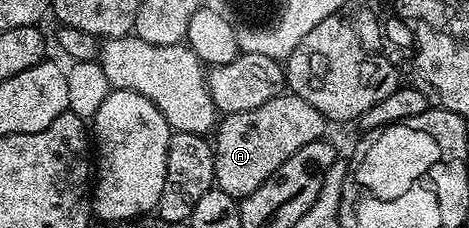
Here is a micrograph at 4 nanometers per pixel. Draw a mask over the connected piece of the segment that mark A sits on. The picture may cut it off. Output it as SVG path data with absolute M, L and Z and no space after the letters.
M290 93L273 97L273 101L257 105L257 109L223 115L213 135L215 187L235 199L245 198L266 179L273 177L277 169L281 169L281 165L285 165L285 161L297 153L297 149L305 149L305 145L320 142L326 127L329 127L328 120L317 113L309 101L301 101L301 97Z

